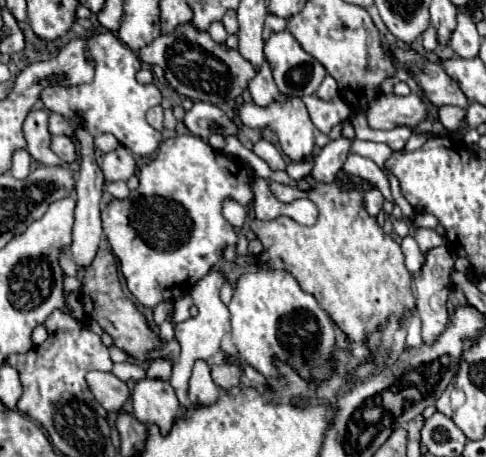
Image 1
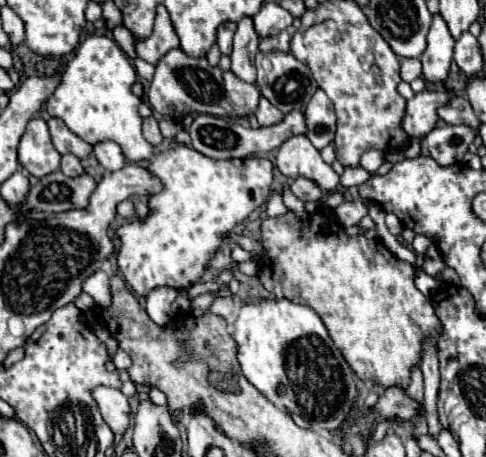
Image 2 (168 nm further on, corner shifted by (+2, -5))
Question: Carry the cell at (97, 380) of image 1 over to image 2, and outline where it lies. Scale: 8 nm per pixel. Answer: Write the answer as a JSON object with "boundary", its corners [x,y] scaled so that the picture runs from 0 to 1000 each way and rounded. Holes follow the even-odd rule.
{"boundary":[[[202,845],[193,858],[193,875],[202,880],[202,893],[210,902],[214,923],[226,932],[226,941],[243,954],[251,954],[267,932],[267,884],[263,871],[239,853]]]}

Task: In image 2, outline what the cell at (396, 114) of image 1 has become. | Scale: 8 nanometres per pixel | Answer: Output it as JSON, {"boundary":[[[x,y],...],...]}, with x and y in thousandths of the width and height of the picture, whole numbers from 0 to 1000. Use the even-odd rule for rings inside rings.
{"boundary":[[[872,197],[835,223],[827,280],[848,302],[877,298],[901,267],[901,236],[922,228],[930,210],[918,197]]]}

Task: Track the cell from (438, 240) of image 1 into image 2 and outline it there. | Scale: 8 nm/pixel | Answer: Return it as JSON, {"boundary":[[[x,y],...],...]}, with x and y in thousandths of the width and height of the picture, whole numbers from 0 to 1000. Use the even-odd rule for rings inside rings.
{"boundary":[[[877,565],[872,578],[868,578],[868,591],[872,591],[881,604],[901,608],[905,595],[914,591],[914,573],[909,573],[909,569],[885,569],[885,565]]]}

